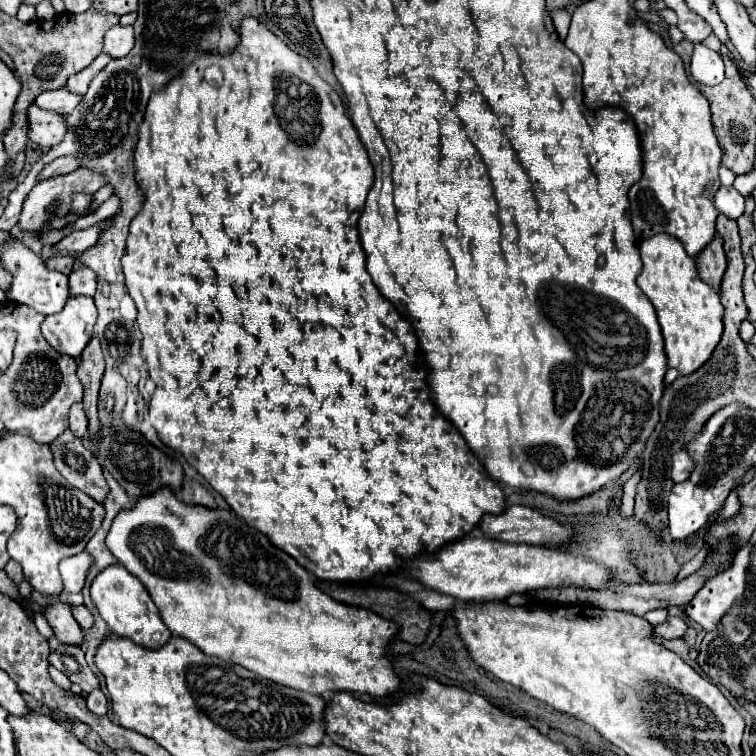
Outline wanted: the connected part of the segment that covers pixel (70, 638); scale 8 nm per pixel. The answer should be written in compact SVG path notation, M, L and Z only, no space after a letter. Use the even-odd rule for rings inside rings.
M56 600L52 606L48 606L46 608L46 620L52 626L54 636L58 638L58 642L72 644L72 646L82 646L84 632L80 628L80 624L74 620L68 602Z

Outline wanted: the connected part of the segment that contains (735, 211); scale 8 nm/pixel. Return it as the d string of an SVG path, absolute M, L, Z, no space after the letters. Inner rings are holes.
M720 186L720 190L714 196L714 206L720 214L726 214L728 218L736 220L744 214L744 196L734 188Z

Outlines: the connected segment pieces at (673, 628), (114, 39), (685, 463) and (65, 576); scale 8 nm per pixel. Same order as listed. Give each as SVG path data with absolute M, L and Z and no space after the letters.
M670 616L664 624L658 624L654 626L654 634L658 638L664 638L664 640L672 640L672 638L680 638L684 636L686 632L686 622L678 616Z
M114 26L104 36L104 52L112 58L128 56L134 46L134 30L132 26Z
M682 450L678 454L672 456L672 472L670 472L670 478L674 484L686 480L690 476L690 470L694 468L694 462L690 462L690 456Z
M86 550L76 556L64 558L60 562L64 592L80 592L84 588L84 582L86 582L86 576L88 576L88 570L92 564L94 564L94 558L90 554L86 554Z

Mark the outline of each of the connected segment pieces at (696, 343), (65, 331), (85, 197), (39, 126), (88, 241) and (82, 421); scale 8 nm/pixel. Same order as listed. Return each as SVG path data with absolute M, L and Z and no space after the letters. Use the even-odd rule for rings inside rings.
M658 234L644 240L640 244L640 258L642 272L638 274L636 284L656 308L668 368L676 368L682 376L688 376L712 356L720 342L724 330L724 306L720 304L720 296L698 278L694 258L686 254L684 246L674 236Z
M72 296L64 310L42 322L42 334L54 350L78 358L94 336L96 306L92 298Z
M76 192L76 194L72 194L72 206L70 206L68 214L76 214L78 218L80 218L80 216L86 216L86 214L90 212L92 202L94 202L94 196L92 196L92 194Z
M32 104L28 110L28 122L30 122L30 128L28 128L30 140L42 148L52 148L60 144L68 128L66 116L54 110L38 108L36 104Z
M106 220L104 222L98 222L90 228L84 228L84 230L74 230L72 234L64 236L56 248L62 250L62 252L68 252L68 254L80 254L84 250L88 250L90 246L98 244L98 238L102 234L102 230L106 228Z
M74 404L70 408L70 430L72 430L72 434L76 438L84 438L86 436L88 426L86 426L86 414L82 410L82 404Z

